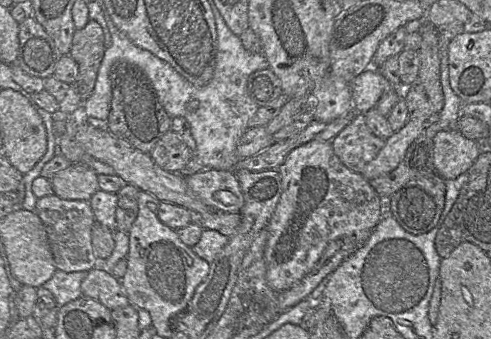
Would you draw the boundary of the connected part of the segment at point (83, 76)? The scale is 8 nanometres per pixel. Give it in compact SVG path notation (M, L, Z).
M90 19L83 28L75 30L69 55L78 65L78 76L76 81L72 84L72 87L82 102L85 102L93 92L105 49L104 33L96 21Z

